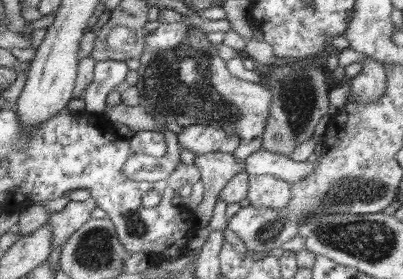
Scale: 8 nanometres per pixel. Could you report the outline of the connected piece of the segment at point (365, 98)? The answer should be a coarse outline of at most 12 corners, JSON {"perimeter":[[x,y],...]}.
{"perimeter":[[361,60],[363,70],[350,78],[348,97],[368,103],[387,87],[384,64]]}

